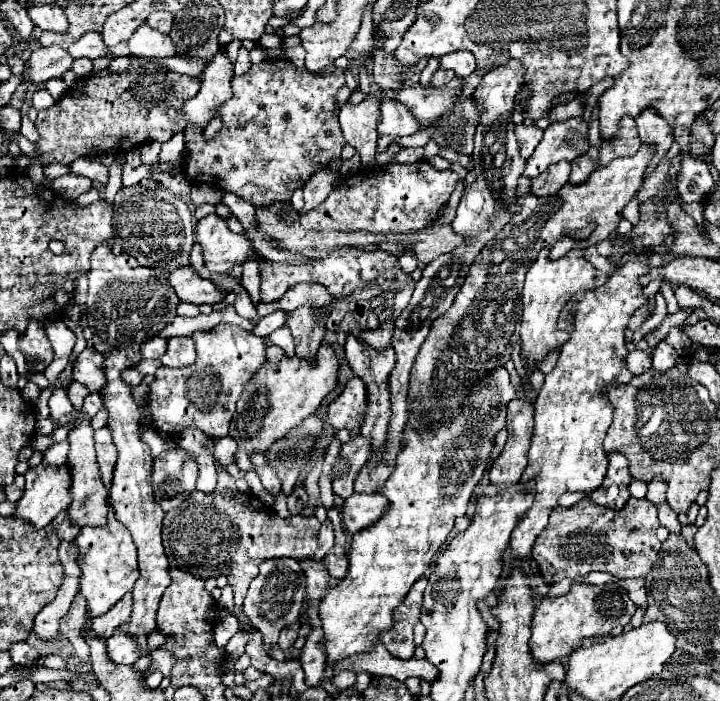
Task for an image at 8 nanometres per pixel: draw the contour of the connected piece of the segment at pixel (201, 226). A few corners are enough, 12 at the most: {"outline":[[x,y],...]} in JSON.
{"outline":[[219,215],[195,233],[211,273],[227,273],[257,253]]}

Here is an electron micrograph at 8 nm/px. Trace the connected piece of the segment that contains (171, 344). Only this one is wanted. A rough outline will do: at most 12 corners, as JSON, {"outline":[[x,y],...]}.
{"outline":[[173,337],[159,359],[167,367],[195,361],[191,337]]}

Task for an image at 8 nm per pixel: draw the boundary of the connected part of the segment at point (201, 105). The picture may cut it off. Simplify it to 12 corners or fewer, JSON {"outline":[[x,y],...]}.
{"outline":[[225,53],[201,73],[201,89],[185,101],[187,123],[207,127],[233,97],[233,65]]}

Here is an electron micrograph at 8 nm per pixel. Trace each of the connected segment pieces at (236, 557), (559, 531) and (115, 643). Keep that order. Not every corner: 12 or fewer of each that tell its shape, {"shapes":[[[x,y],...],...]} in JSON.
{"shapes":[[[227,471],[165,513],[173,567],[227,575],[241,611],[257,565],[319,547],[315,515],[281,519]],[[583,499],[553,509],[533,545],[547,585],[651,571],[657,507]],[[115,631],[107,639],[107,657],[131,665],[145,651],[133,637]]]}

